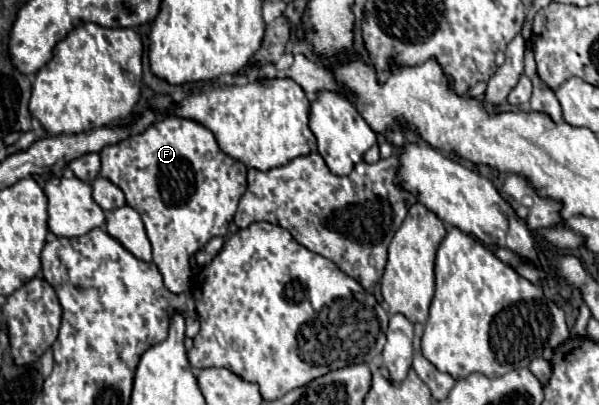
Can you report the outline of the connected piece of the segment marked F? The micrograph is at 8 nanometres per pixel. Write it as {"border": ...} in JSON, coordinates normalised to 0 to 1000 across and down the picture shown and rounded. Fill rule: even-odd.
{"border":[[[292,284],[265,294],[242,328],[175,363],[165,383],[169,432],[202,462],[212,506],[235,531],[245,565],[245,585],[255,605],[255,644],[275,684],[275,709],[285,723],[312,719],[319,709],[319,669],[312,669],[316,630],[329,625],[356,585],[379,575],[382,551],[389,546],[389,531],[396,521],[396,501],[412,467],[412,412],[382,383],[376,402],[376,378],[366,368],[359,333],[349,319]]]}

